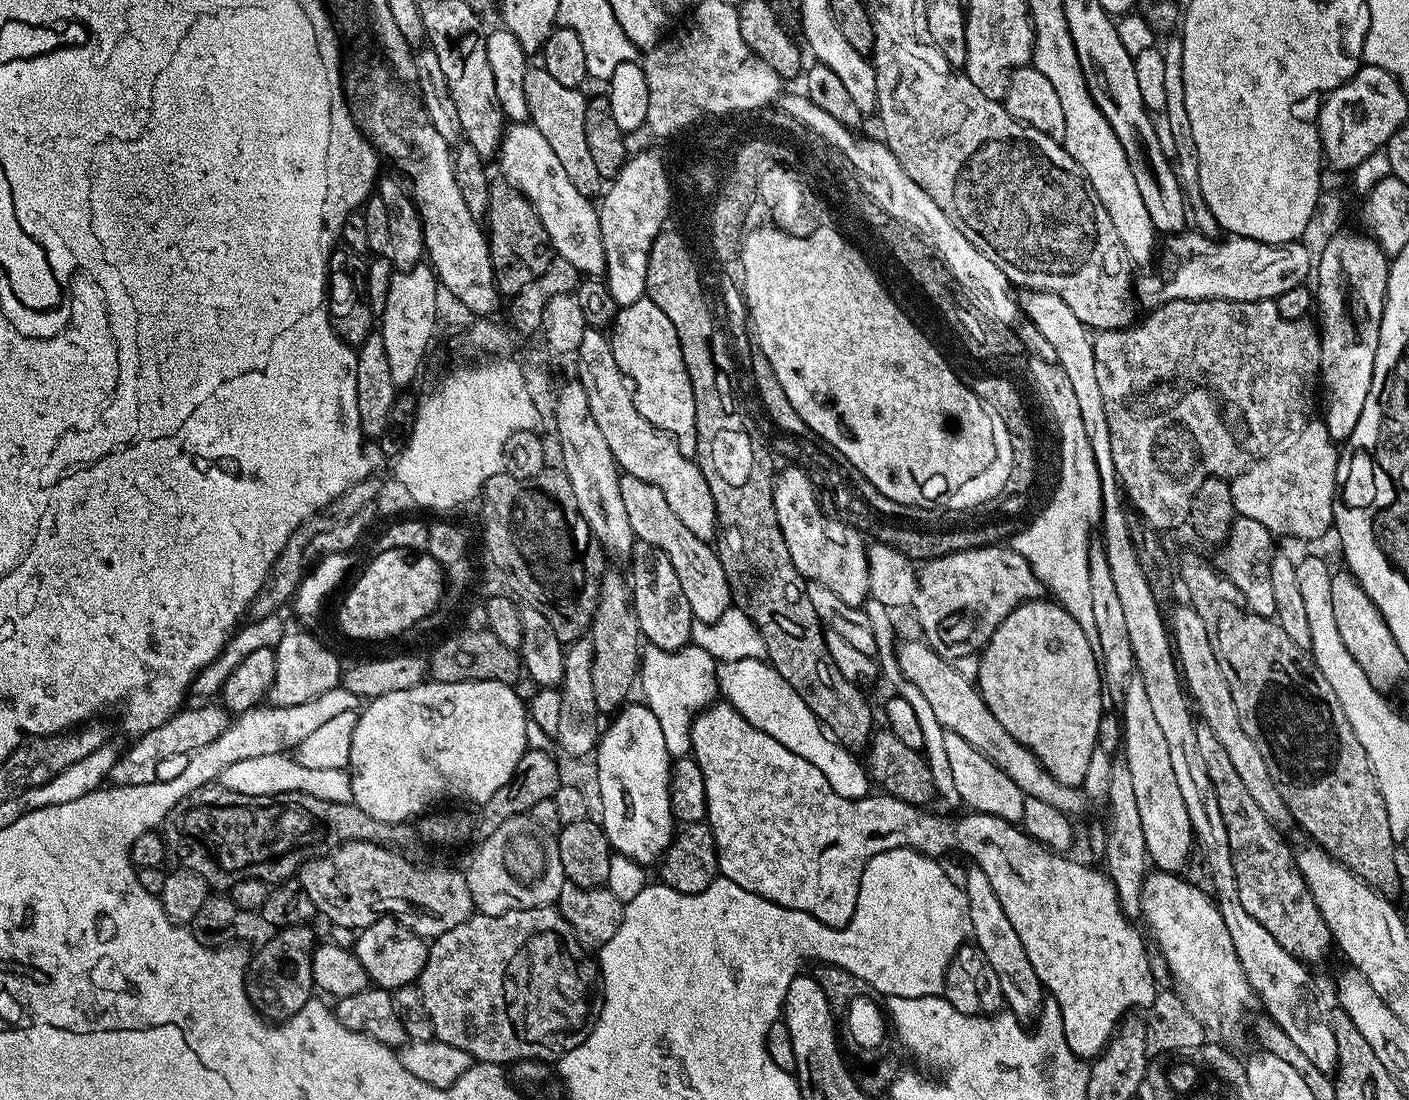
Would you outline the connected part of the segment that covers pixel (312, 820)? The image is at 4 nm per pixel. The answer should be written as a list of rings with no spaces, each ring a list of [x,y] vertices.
[[[223,786],[200,788],[184,795],[174,810],[164,819],[162,835],[168,855],[186,872],[192,872],[206,881],[212,890],[230,890],[243,880],[262,880],[269,886],[288,882],[299,873],[307,860],[326,856],[341,844],[351,840],[384,842],[389,838],[389,825],[372,820],[357,804],[326,802],[301,792],[283,792],[277,796],[251,796],[238,794]]]

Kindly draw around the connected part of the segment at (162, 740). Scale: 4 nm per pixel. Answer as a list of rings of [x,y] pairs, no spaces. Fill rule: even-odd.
[[[205,702],[199,706],[181,707],[180,711],[157,728],[139,735],[131,747],[125,747],[114,762],[107,779],[115,786],[146,786],[157,783],[156,771],[171,760],[191,757],[192,753],[202,750],[202,746],[210,746],[230,725],[230,713],[227,708],[216,702]]]

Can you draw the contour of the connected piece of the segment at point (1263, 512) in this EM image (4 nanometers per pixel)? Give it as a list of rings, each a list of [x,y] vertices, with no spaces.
[[[1309,419],[1294,442],[1232,477],[1230,498],[1234,498],[1236,515],[1262,522],[1276,538],[1293,536],[1296,540],[1316,540],[1326,535],[1334,524],[1332,505],[1338,495],[1338,473],[1342,468],[1342,456],[1340,460],[1336,448],[1337,441],[1333,440],[1323,419]]]

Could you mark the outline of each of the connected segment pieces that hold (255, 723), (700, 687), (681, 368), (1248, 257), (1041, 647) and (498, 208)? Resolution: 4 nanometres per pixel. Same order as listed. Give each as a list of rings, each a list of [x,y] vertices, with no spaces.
[[[342,686],[327,691],[310,702],[299,703],[296,706],[278,707],[276,705],[260,704],[250,711],[239,713],[231,723],[235,728],[240,728],[240,756],[236,762],[249,758],[277,756],[293,751],[302,740],[310,733],[318,730],[327,718],[334,714],[357,711],[360,698]]]
[[[694,643],[676,652],[653,648],[643,649],[638,673],[639,691],[644,691],[643,703],[658,718],[662,738],[666,738],[669,757],[687,756],[692,750],[692,721],[717,699],[716,669],[718,662],[706,650]]]
[[[646,294],[638,302],[625,304],[617,311],[610,325],[610,339],[614,362],[618,362],[624,379],[631,387],[638,414],[642,414],[646,422],[669,433],[682,454],[695,457],[694,390],[690,386],[686,362],[682,362],[682,350],[678,346],[678,334],[670,318],[666,318],[666,314],[662,314]]]
[[[1195,230],[1178,232],[1169,235],[1165,240],[1168,241],[1165,244],[1163,241],[1162,251],[1158,256],[1160,276],[1154,277],[1152,284],[1144,288],[1145,298],[1154,300],[1152,302],[1174,299],[1226,299],[1237,300],[1238,303],[1275,301],[1282,294],[1286,294],[1286,290],[1294,290],[1294,286],[1305,283],[1314,272],[1314,252],[1311,252],[1304,242],[1267,244],[1264,240],[1251,240],[1245,236],[1213,238]]]
[[[1047,599],[1030,600],[1027,604],[1019,604],[1010,615],[997,626],[992,633],[988,644],[984,648],[984,656],[979,657],[980,670],[978,673],[978,687],[980,696],[986,702],[986,706],[1002,722],[1002,726],[1022,746],[1026,746],[1040,759],[1040,765],[1052,775],[1058,782],[1065,784],[1067,788],[1080,788],[1087,776],[1087,767],[1090,764],[1093,753],[1097,751],[1096,735],[1098,734],[1099,720],[1102,713],[1100,696],[1102,700],[1102,668],[1098,663],[1097,653],[1090,642],[1086,642],[1086,634],[1082,634],[1082,626],[1078,626],[1076,619],[1060,607],[1059,603],[1047,604]]]
[[[503,178],[493,179],[489,186],[486,235],[492,255],[492,269],[496,275],[496,289],[501,297],[519,297],[520,291],[534,283],[546,266],[550,266],[554,253],[546,226],[542,226],[534,206],[520,193],[519,188]]]

